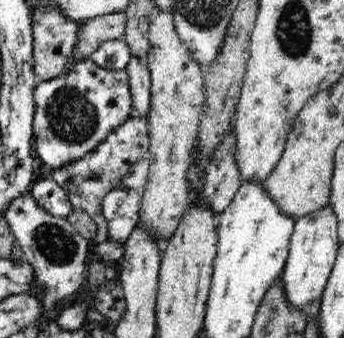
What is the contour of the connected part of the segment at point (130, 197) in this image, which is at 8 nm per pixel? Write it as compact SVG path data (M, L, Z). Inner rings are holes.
M120 187L102 198L102 213L107 222L107 235L117 246L124 246L139 222L141 194L134 189Z

